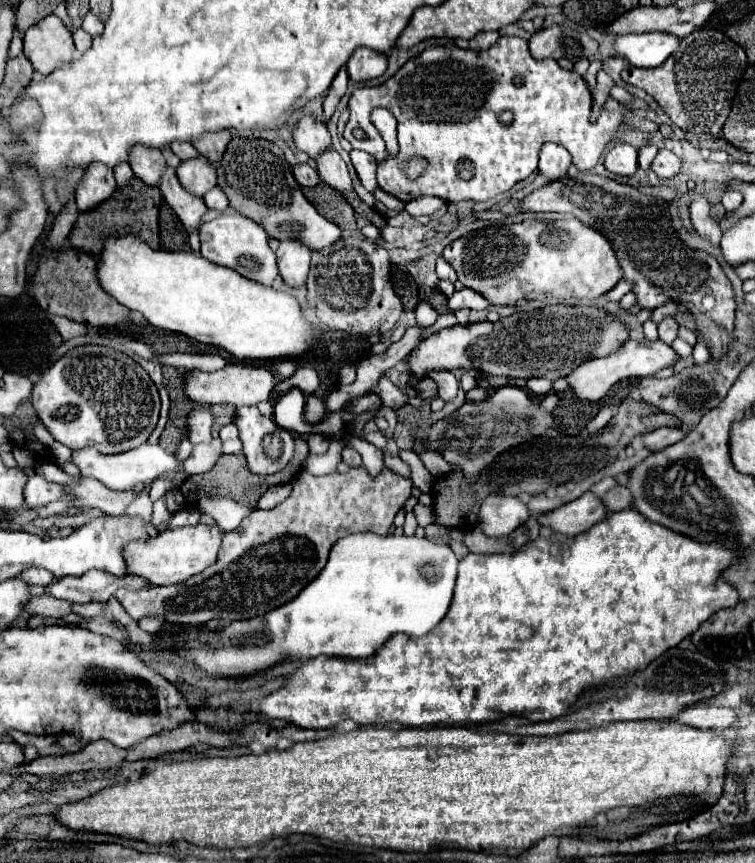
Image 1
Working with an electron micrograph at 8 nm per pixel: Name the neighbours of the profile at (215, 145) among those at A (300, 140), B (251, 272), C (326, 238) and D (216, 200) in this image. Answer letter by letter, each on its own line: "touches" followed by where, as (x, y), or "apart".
A: apart
B: apart
C: touches (225, 149)
D: apart

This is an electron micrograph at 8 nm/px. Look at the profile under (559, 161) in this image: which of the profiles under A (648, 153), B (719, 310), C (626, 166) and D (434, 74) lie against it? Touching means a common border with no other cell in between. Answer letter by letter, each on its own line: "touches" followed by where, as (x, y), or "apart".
A: apart
B: touches (557, 178)
C: apart
D: touches (558, 144)

